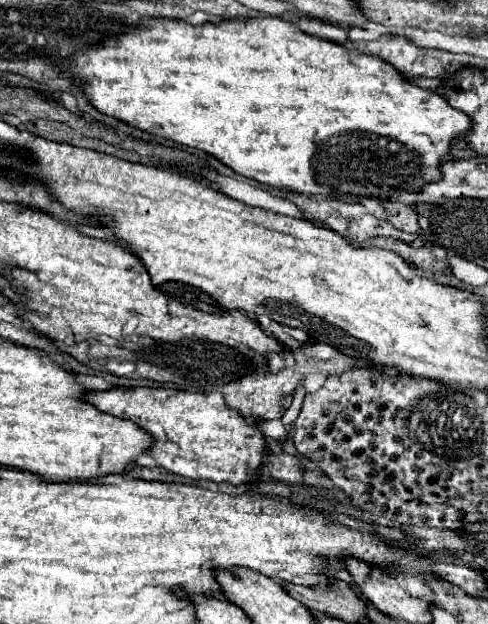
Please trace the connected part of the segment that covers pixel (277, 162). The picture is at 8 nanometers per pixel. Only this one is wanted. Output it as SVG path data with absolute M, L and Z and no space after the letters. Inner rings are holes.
M271 16L231 18L219 24L207 22L199 26L191 26L187 22L171 20L171 18L151 18L151 20L143 18L143 22L137 24L135 28L119 36L105 38L99 46L91 46L83 56L67 58L63 62L63 72L69 72L81 84L87 102L95 106L101 114L113 116L133 128L139 128L149 134L157 134L161 138L173 140L187 148L203 150L209 156L215 156L225 166L229 166L233 172L257 180L259 184L267 184L279 190L291 190L307 196L323 194L327 198L341 198L355 202L361 198L385 200L385 196L389 194L417 192L419 188L423 188L423 184L439 180L439 164L443 156L447 156L449 144L471 128L471 118L467 114L451 108L441 94L409 84L405 76L399 76L399 72L395 72L395 68L391 68L389 64L383 64L383 60L359 54L357 50L349 50L329 40L309 36L303 30L299 30L295 24Z

